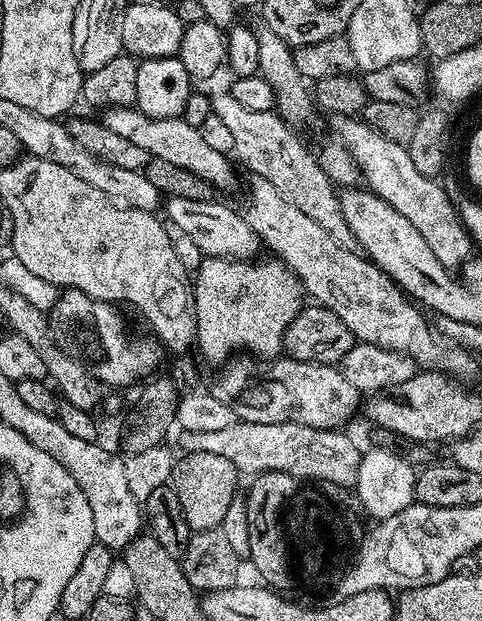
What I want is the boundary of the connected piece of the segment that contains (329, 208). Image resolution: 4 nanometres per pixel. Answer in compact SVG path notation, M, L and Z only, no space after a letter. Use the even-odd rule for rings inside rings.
M231 92L211 95L212 113L217 114L223 123L230 128L234 136L234 154L251 175L262 180L270 180L290 204L294 204L301 212L306 212L314 224L322 224L326 232L335 242L348 244L353 241L350 228L342 216L338 190L319 166L317 155L304 147L297 131L280 118L276 110L253 112L234 100Z

